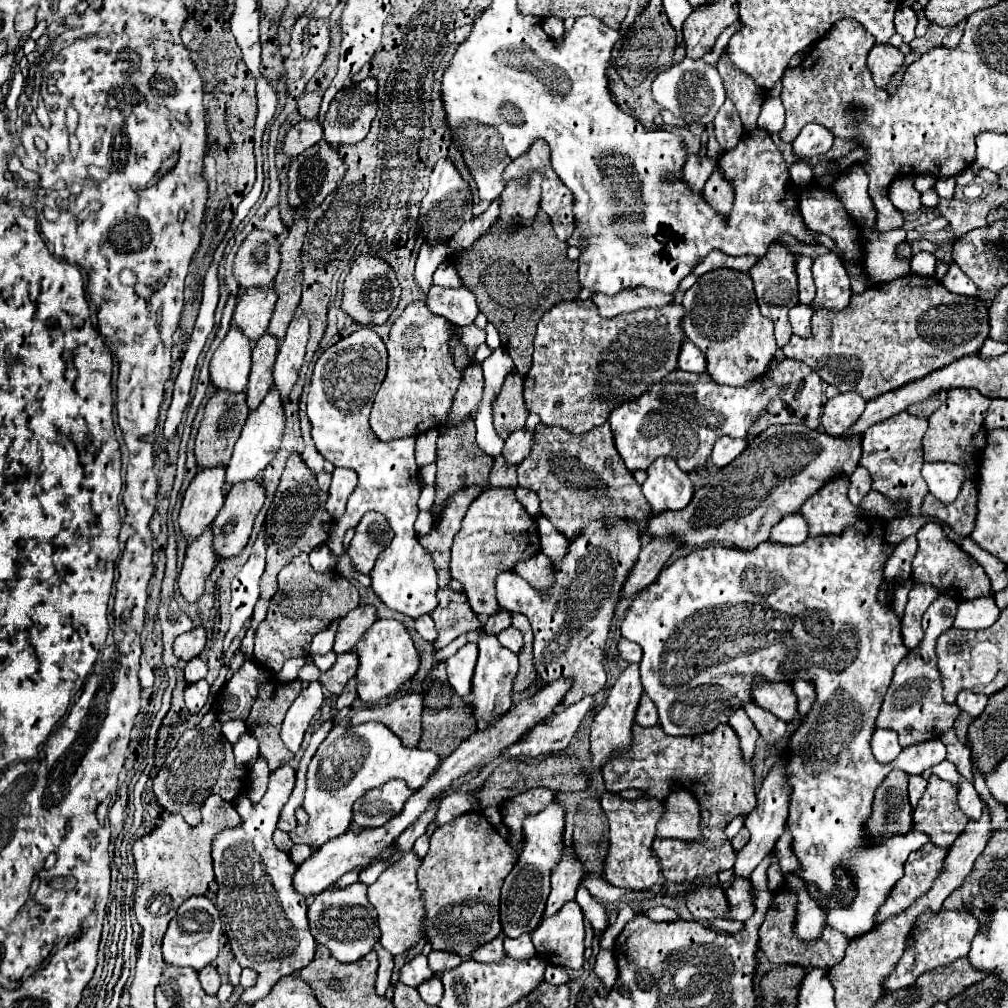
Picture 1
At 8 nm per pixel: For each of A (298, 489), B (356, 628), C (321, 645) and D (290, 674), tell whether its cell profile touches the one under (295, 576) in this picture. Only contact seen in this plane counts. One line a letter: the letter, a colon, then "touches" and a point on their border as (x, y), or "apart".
A: touches (269, 602)
B: touches (348, 613)
C: touches (319, 632)
D: touches (288, 659)

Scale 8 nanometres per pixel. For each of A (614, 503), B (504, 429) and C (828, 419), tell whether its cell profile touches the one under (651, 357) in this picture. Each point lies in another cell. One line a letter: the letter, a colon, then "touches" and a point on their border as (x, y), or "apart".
A: touches (571, 432)
B: touches (523, 396)
C: apart

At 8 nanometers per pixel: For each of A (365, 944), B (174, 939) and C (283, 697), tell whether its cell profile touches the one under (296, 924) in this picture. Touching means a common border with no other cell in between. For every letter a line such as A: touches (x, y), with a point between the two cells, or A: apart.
A: touches (309, 927)
B: touches (220, 917)
C: touches (278, 767)

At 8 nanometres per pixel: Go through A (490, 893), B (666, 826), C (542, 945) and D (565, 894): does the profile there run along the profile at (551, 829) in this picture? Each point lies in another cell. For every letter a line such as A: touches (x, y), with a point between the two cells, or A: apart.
A: touches (499, 895)
B: apart
C: touches (537, 926)
D: touches (549, 882)

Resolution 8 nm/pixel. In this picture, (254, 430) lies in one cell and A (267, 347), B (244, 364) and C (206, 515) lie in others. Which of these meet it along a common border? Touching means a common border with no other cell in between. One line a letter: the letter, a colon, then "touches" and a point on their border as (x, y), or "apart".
A: touches (262, 399)
B: apart
C: touches (225, 476)

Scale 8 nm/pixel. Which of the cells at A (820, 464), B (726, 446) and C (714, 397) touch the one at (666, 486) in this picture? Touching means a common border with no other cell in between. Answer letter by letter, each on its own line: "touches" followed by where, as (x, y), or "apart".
A: touches (676, 509)
B: apart
C: touches (674, 460)

